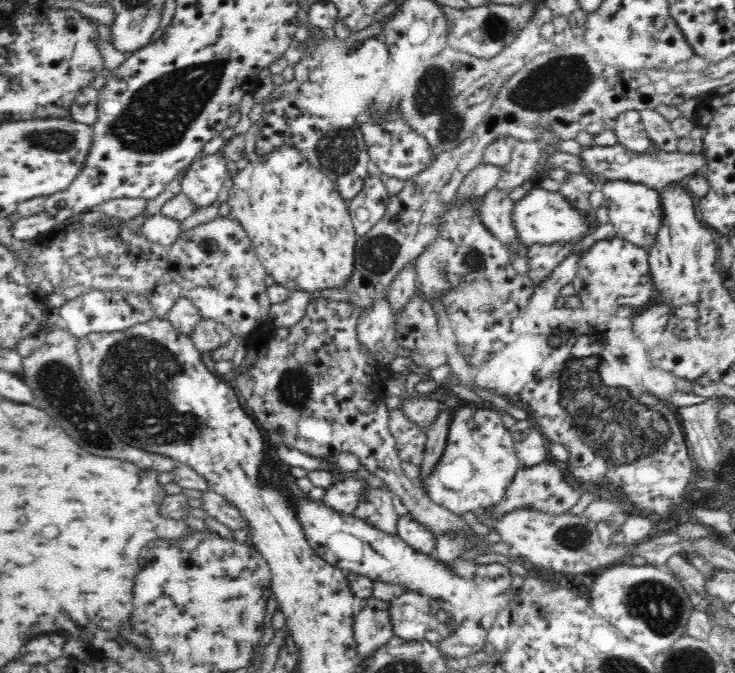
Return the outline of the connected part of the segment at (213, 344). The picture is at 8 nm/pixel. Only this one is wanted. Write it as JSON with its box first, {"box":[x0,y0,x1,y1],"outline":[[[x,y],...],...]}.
{"box":[189,318,234,354],"outline":[[[202,318],[189,333],[194,346],[203,354],[214,351],[234,337],[233,332],[221,322]]]}

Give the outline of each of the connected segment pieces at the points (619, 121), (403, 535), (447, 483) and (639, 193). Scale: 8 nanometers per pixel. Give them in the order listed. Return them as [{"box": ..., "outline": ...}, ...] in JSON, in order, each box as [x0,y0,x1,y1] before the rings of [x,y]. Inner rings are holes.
[{"box":[613,110,659,154],"outline":[[[635,110],[620,113],[615,120],[613,128],[618,140],[618,144],[633,150],[638,154],[648,154],[648,152],[659,152],[658,147],[652,143],[648,137],[646,129],[642,124],[641,114]]]},{"box":[396,513,438,558],"outline":[[[408,513],[400,516],[396,529],[398,529],[398,536],[413,550],[436,558],[435,544],[438,536],[434,535],[428,527],[422,525],[418,519],[414,519]]]},{"box":[420,399,523,517],"outline":[[[458,399],[451,401],[453,413],[449,422],[446,448],[432,474],[420,486],[432,501],[458,516],[474,517],[502,501],[516,472],[523,467],[515,453],[511,432],[501,419],[498,404],[481,406]]]},{"box":[603,181,662,250],"outline":[[[603,181],[603,205],[607,208],[609,220],[616,231],[616,237],[622,238],[636,246],[650,250],[656,242],[656,234],[662,226],[661,196],[657,189],[642,183],[628,181]]]}]

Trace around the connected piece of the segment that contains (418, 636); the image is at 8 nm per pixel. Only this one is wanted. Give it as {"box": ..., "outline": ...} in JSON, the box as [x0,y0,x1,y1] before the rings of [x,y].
{"box":[389,591,432,641],"outline":[[[408,591],[389,601],[389,619],[394,637],[420,641],[431,626],[432,616],[428,596]]]}

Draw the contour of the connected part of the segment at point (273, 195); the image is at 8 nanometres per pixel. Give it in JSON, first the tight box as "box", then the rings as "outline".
{"box":[224,146,357,296],"outline":[[[280,146],[276,148],[274,152],[265,154],[258,157],[252,157],[247,163],[240,166],[236,176],[228,183],[224,198],[226,199],[229,208],[230,216],[233,219],[238,219],[241,226],[245,228],[245,232],[252,242],[254,251],[257,254],[258,260],[266,269],[266,273],[275,280],[279,285],[282,285],[286,289],[294,291],[304,291],[304,293],[315,293],[320,291],[323,294],[329,294],[331,296],[337,295],[343,287],[350,280],[350,276],[354,273],[355,266],[355,251],[357,250],[357,238],[355,234],[355,228],[350,216],[349,206],[347,201],[340,192],[338,192],[336,183],[331,181],[319,168],[316,168],[312,163],[308,162],[308,159],[293,146]]]}

